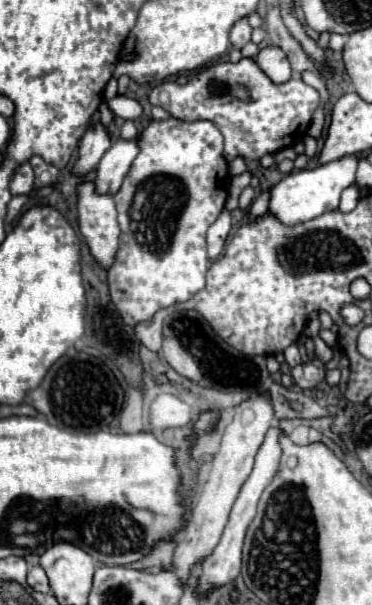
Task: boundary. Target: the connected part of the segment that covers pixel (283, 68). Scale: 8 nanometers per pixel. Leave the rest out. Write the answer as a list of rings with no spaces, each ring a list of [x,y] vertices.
[[[264,47],[256,55],[256,63],[274,83],[286,83],[292,77],[290,63],[284,51],[280,51],[280,47]]]

